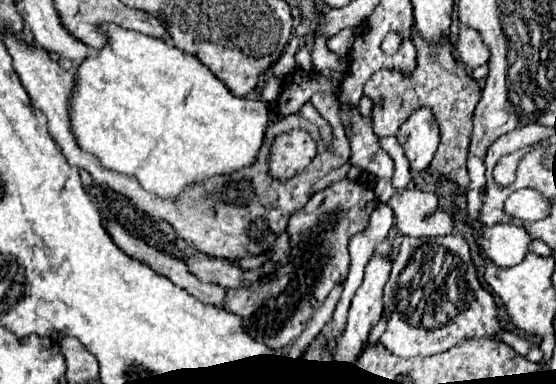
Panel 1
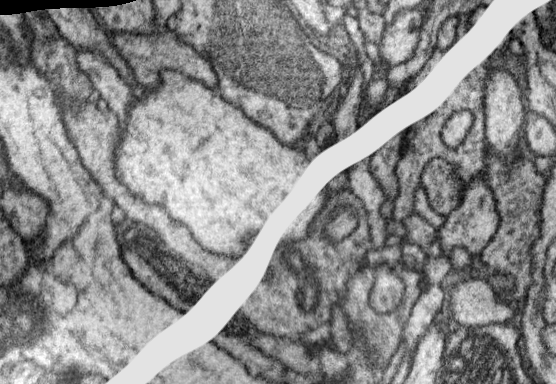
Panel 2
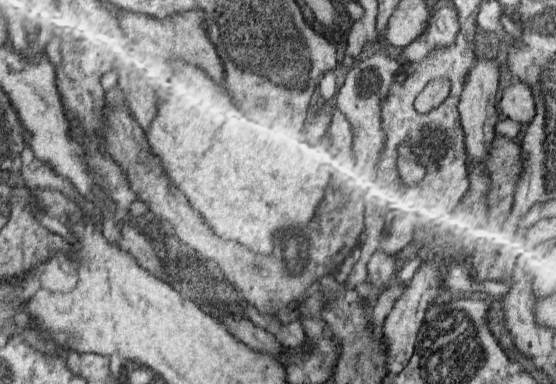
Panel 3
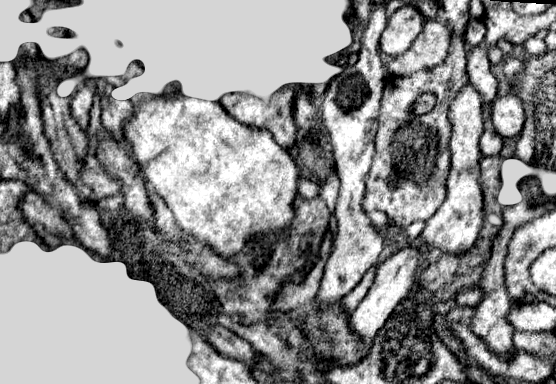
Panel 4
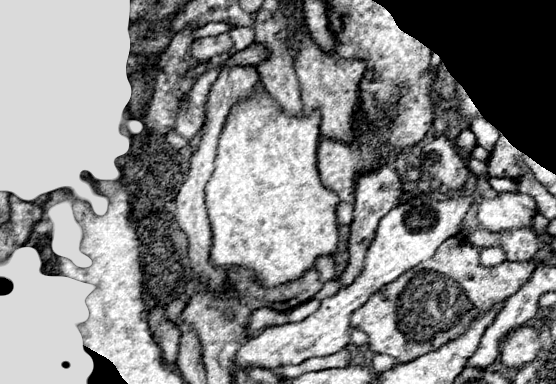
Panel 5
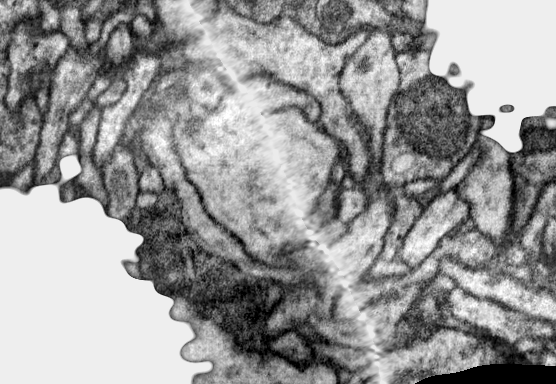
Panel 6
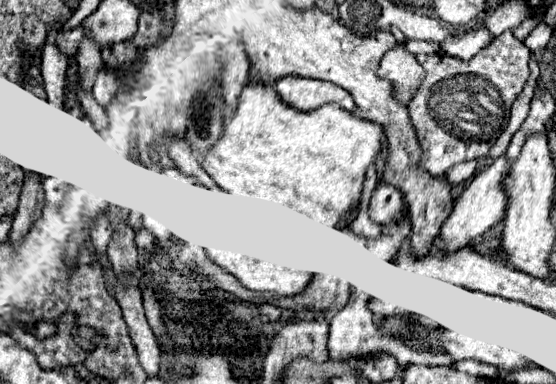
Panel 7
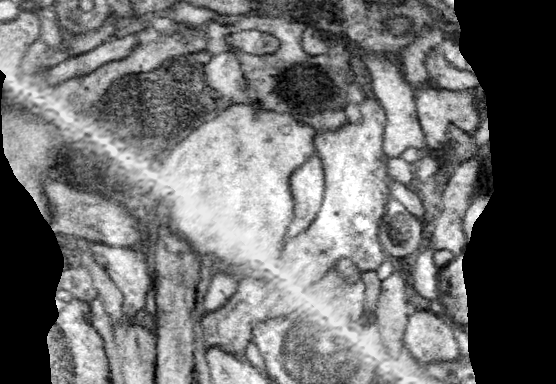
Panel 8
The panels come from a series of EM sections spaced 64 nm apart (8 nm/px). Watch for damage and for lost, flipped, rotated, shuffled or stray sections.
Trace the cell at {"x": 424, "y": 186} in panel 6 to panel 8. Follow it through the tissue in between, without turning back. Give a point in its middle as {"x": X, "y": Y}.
{"x": 253, "y": 357}

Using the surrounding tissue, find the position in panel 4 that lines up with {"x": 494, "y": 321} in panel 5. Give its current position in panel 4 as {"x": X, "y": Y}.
{"x": 475, "y": 117}

